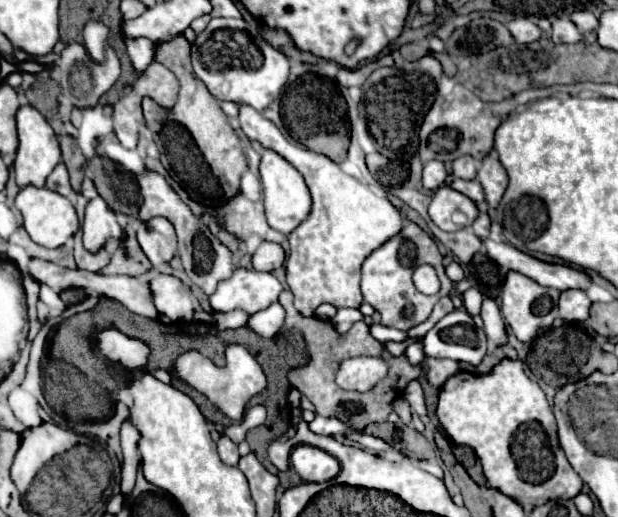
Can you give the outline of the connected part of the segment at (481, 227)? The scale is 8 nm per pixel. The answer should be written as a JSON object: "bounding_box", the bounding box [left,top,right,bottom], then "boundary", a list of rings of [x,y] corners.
{"bounding_box":[471,214,489,240],"boundary":[[[479,214],[477,220],[471,224],[473,232],[481,238],[481,240],[487,240],[489,238],[489,216],[487,214]]]}

